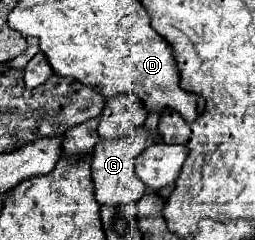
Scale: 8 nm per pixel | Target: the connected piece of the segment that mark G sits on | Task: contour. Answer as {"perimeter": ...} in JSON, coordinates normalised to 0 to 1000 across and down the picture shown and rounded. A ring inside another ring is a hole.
{"perimeter":[[[565,517],[533,542],[533,558],[494,575],[447,575],[447,583],[400,583],[376,600],[361,642],[361,750],[369,750],[369,817],[392,850],[510,850],[541,842],[557,808],[573,800],[573,775],[557,750],[525,725],[525,658],[557,642],[588,600],[612,600],[627,583],[620,558],[588,550]]]}

